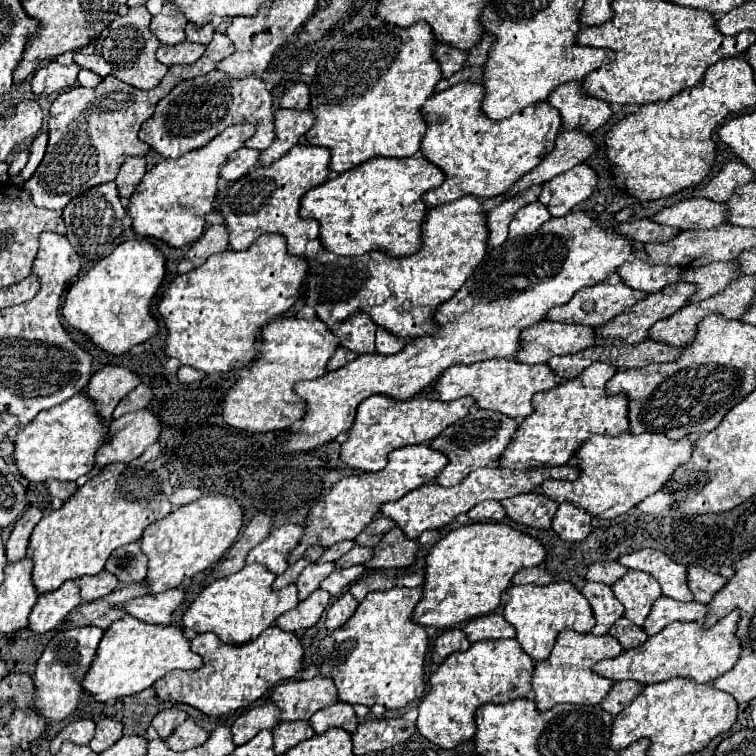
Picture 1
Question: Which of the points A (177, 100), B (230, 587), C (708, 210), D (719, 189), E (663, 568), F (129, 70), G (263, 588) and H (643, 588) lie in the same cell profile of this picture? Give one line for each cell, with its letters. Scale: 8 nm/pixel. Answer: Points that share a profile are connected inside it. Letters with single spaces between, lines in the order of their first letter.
A
B G
C
D
E
F
H

